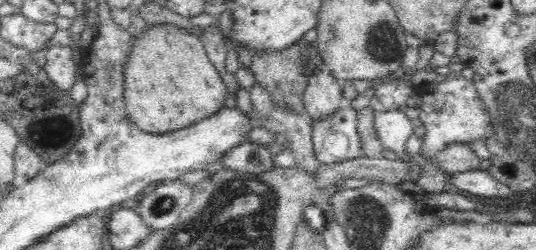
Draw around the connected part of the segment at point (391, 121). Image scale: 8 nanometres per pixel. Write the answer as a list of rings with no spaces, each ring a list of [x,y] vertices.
[[[401,110],[374,111],[373,124],[385,149],[396,155],[405,151],[407,138],[413,134],[415,123]]]

